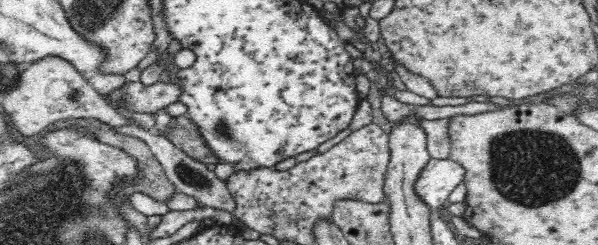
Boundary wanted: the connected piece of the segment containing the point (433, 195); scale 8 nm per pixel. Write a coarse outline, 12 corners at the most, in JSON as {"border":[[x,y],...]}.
{"border":[[431,158],[416,182],[429,208],[442,209],[464,182],[464,167]]}

